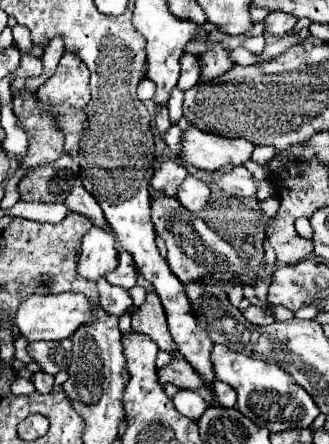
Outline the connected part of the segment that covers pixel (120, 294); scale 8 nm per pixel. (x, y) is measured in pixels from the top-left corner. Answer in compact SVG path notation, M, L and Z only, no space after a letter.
M106 279L98 281L98 293L100 293L100 305L106 313L114 315L114 317L120 317L124 313L132 313L134 311L134 303L128 295L126 289L122 287L114 287L110 285Z

